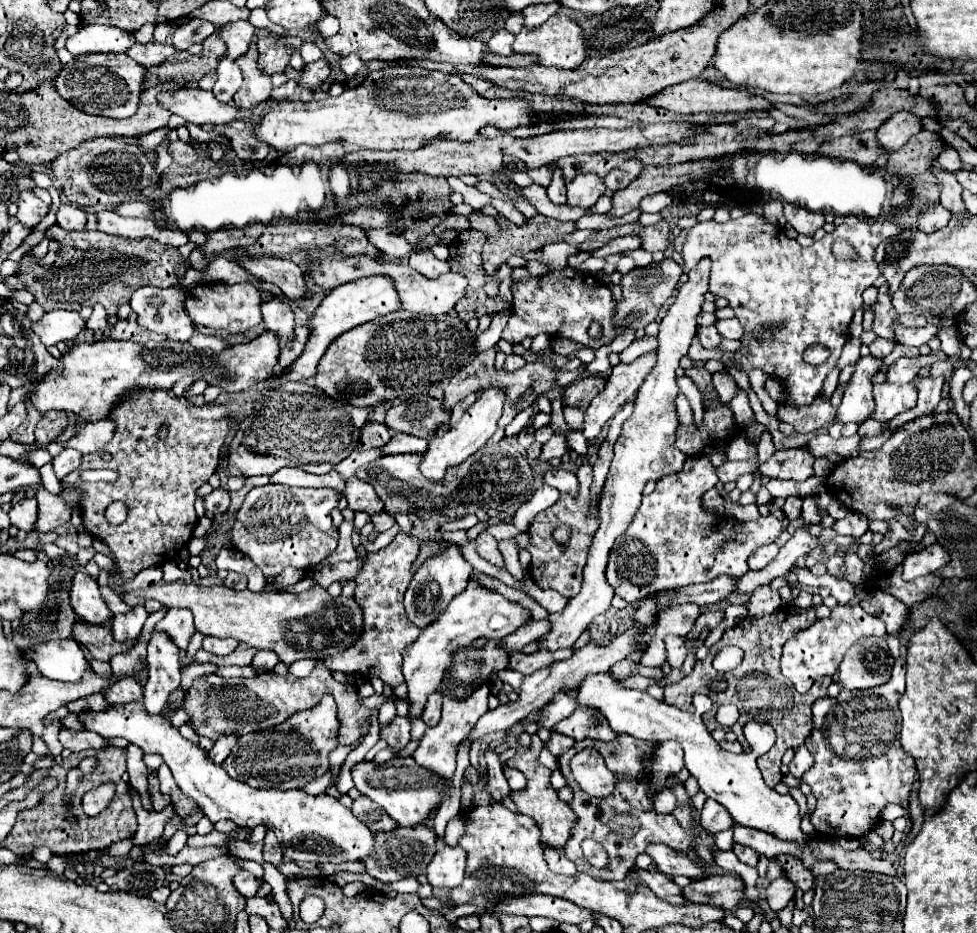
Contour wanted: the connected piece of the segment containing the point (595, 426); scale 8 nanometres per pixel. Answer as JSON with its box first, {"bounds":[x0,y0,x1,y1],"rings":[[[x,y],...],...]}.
{"bounds":[580,353,656,439],"rings":[[[646,353],[630,365],[620,363],[612,367],[604,393],[592,399],[588,411],[584,413],[584,423],[580,433],[586,439],[596,437],[602,431],[602,427],[614,417],[614,413],[634,397],[634,393],[640,389],[640,385],[644,383],[646,375],[654,365],[656,365],[656,353]]]}

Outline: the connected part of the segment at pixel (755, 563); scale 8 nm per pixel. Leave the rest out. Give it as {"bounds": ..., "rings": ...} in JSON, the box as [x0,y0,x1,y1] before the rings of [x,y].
{"bounds":[748,543,778,569],"rings":[[[776,543],[758,547],[758,549],[750,555],[748,565],[750,565],[750,569],[762,569],[762,567],[766,567],[776,555],[778,555],[778,545],[776,545]]]}

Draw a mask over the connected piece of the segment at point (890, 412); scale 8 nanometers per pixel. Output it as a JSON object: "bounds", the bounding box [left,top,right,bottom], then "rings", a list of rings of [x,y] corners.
{"bounds":[872,383,918,421],"rings":[[[892,383],[874,385],[876,411],[872,417],[876,421],[890,421],[898,413],[914,407],[916,399],[918,399],[918,391],[916,391],[914,383],[908,383],[908,385],[892,385]]]}

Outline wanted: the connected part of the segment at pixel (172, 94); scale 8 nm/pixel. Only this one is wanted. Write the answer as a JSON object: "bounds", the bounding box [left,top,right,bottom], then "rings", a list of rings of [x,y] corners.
{"bounds":[158,87,238,125],"rings":[[[180,87],[172,91],[160,91],[158,93],[158,105],[172,115],[180,115],[190,123],[196,125],[228,125],[236,119],[238,109],[226,103],[216,101],[212,91],[204,89],[192,89],[192,87]]]}

